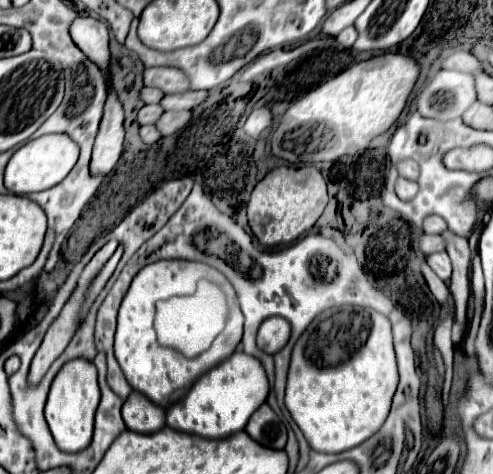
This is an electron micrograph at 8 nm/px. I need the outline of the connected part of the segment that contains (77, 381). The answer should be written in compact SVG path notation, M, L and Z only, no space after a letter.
M76 358L66 362L56 374L46 402L46 422L60 450L80 452L90 444L94 428L94 412L98 408L98 402L100 402L100 388L98 388L98 372L94 362L86 358Z

